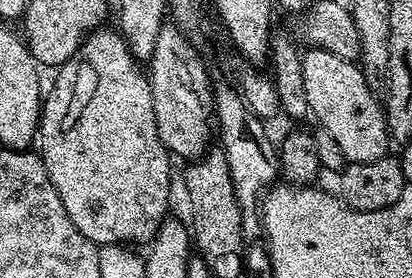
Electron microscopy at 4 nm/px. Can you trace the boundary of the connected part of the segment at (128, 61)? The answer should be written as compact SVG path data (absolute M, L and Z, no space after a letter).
M100 29L91 32L84 39L83 44L65 61L63 66L54 72L55 84L51 87L51 92L46 92L45 98L41 103L41 114L39 116L39 133L37 136L37 154L43 159L45 173L49 173L49 181L53 181L53 189L57 189L57 197L61 197L61 205L65 205L65 213L69 213L69 221L81 229L81 233L96 245L104 243L117 243L120 245L135 245L131 243L146 244L157 233L157 229L163 220L168 218L167 202L171 199L171 161L166 145L158 136L157 121L154 120L153 93L148 76L141 70L140 64L134 55L127 48L127 43L118 30Z

